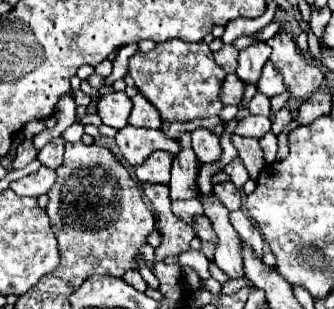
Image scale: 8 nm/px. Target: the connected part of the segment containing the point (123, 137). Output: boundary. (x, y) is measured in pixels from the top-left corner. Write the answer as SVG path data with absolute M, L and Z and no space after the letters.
M129 124L117 132L115 140L117 140L121 154L131 166L139 166L155 150L167 150L171 154L177 154L181 150L181 144L173 138L167 138L161 130L135 128Z

